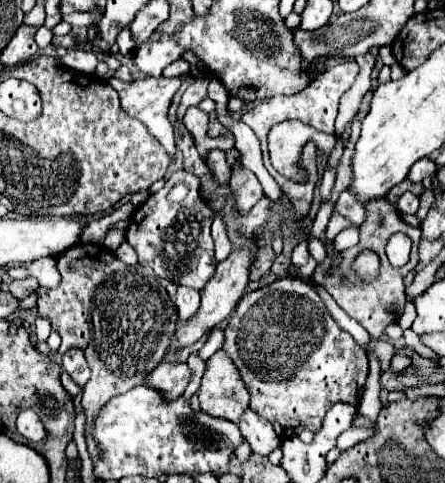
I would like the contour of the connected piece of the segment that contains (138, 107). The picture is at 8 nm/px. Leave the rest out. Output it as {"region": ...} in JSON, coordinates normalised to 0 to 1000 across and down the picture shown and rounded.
{"region":[[[360,157],[360,161],[319,161],[319,166],[301,166],[301,170],[274,170],[265,161],[247,161],[243,174],[265,190],[274,224],[297,244],[310,244],[315,253],[328,257],[335,273],[355,288],[380,323],[393,319],[391,267],[387,257],[378,253],[378,224],[382,224],[387,199],[396,195],[396,186],[409,174],[409,161],[369,161],[369,157]]]}

